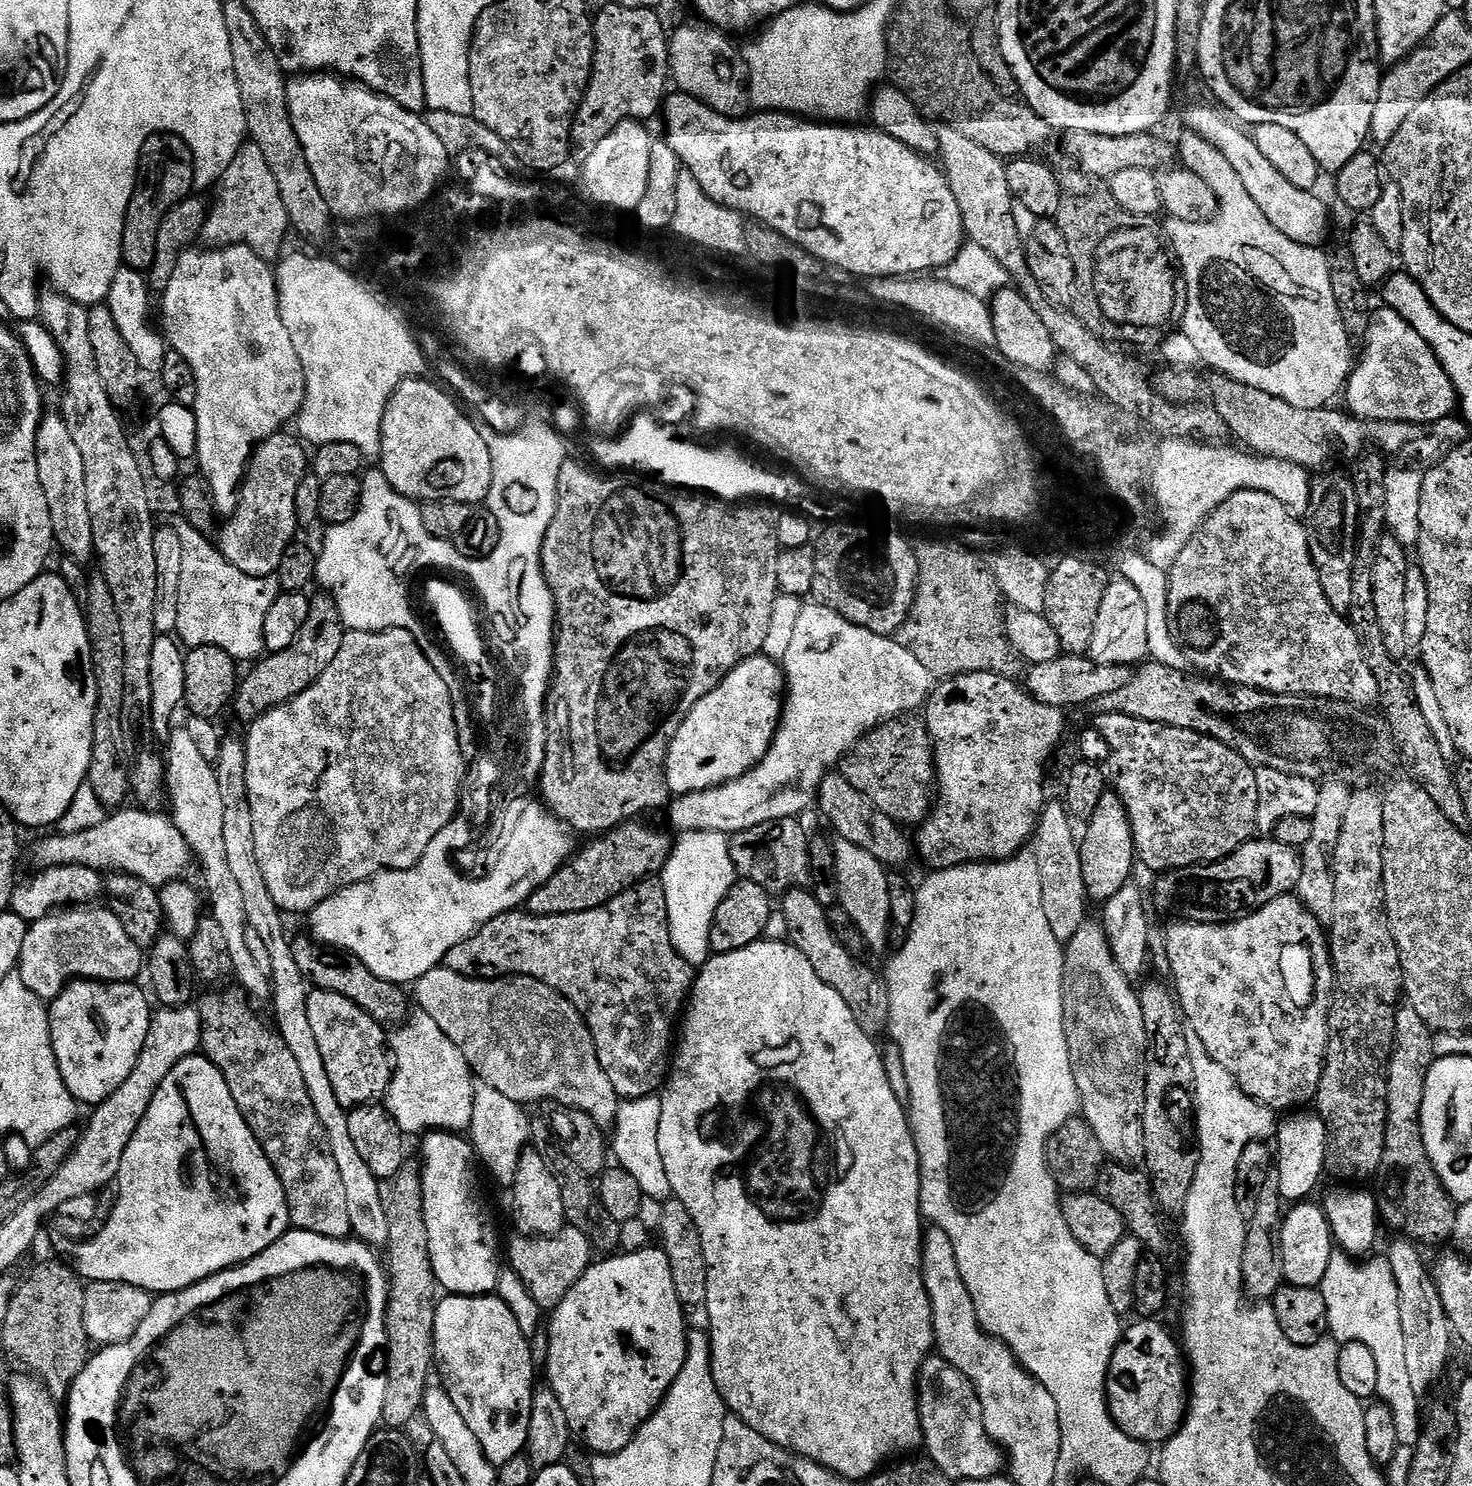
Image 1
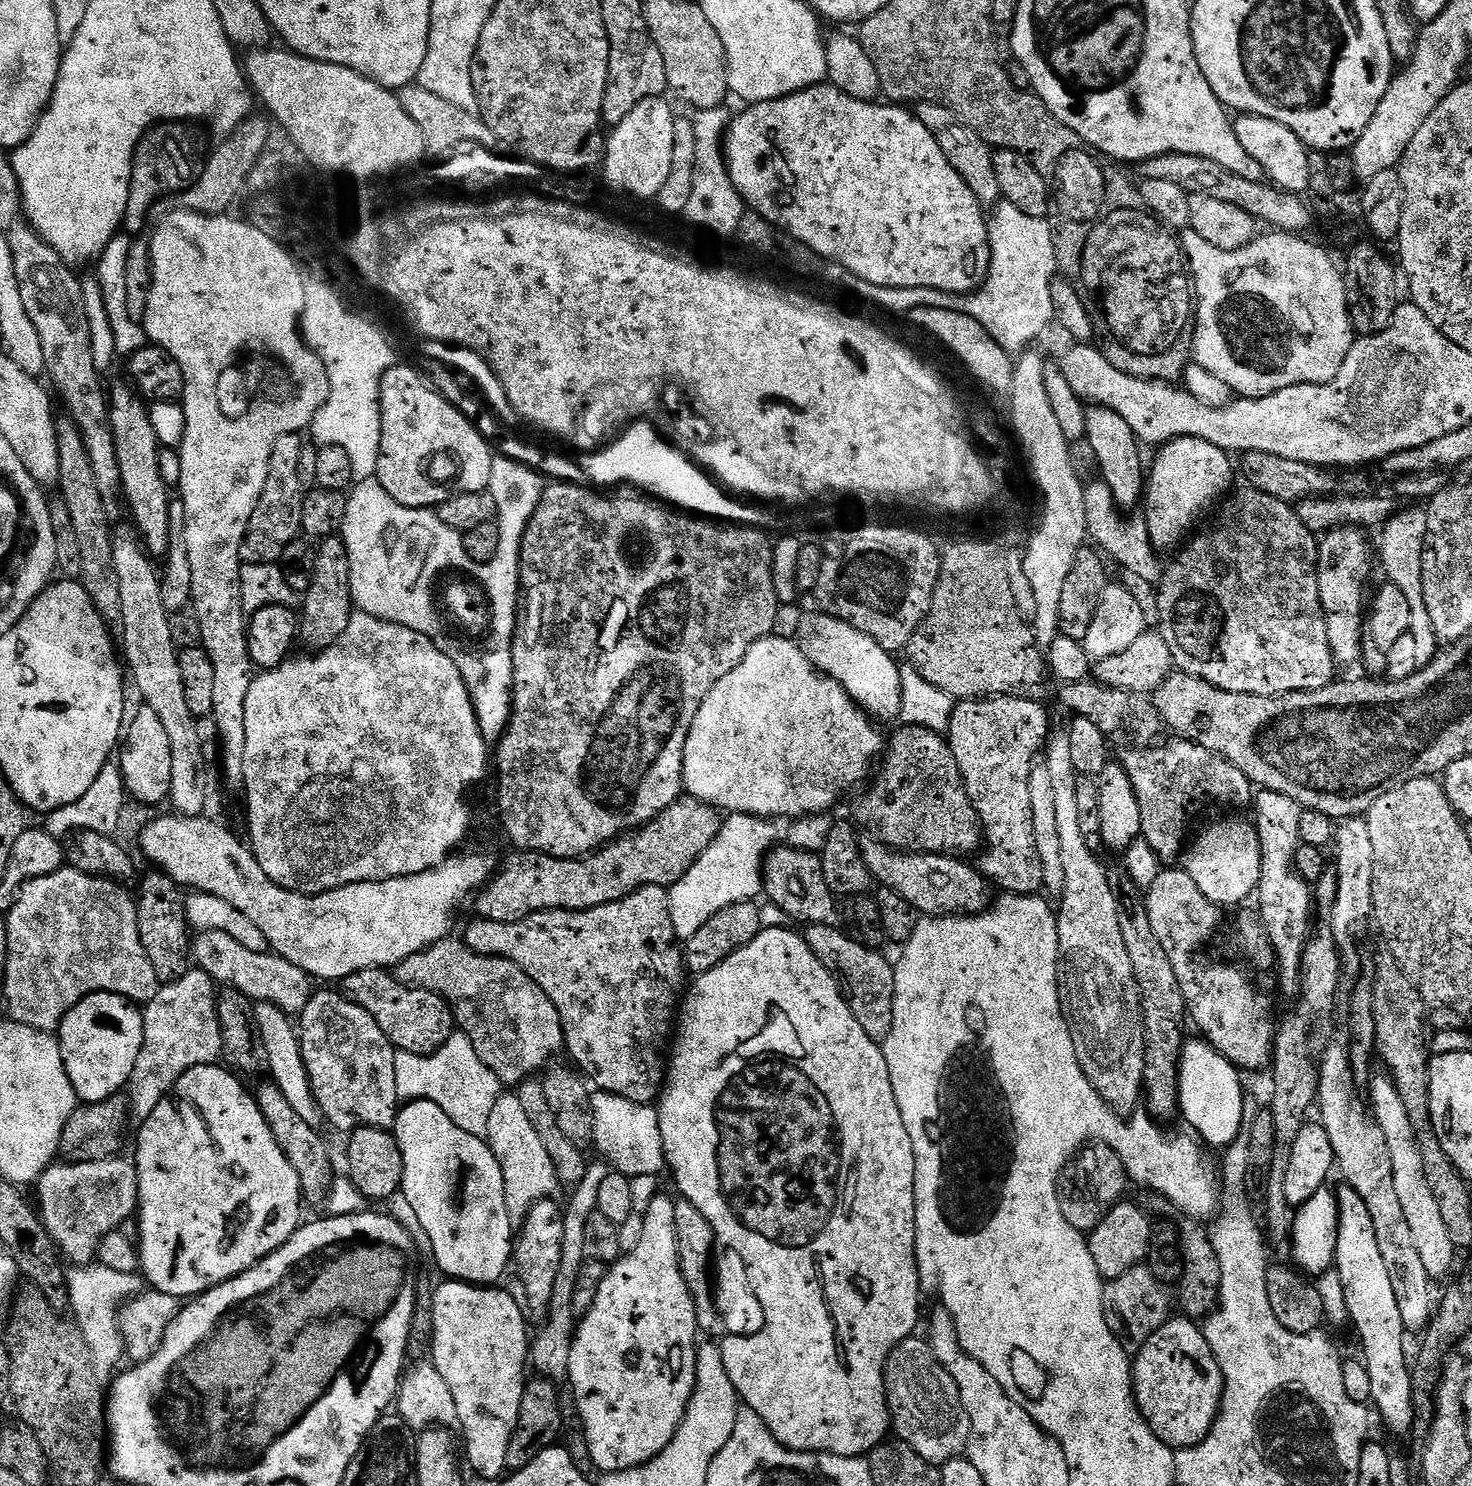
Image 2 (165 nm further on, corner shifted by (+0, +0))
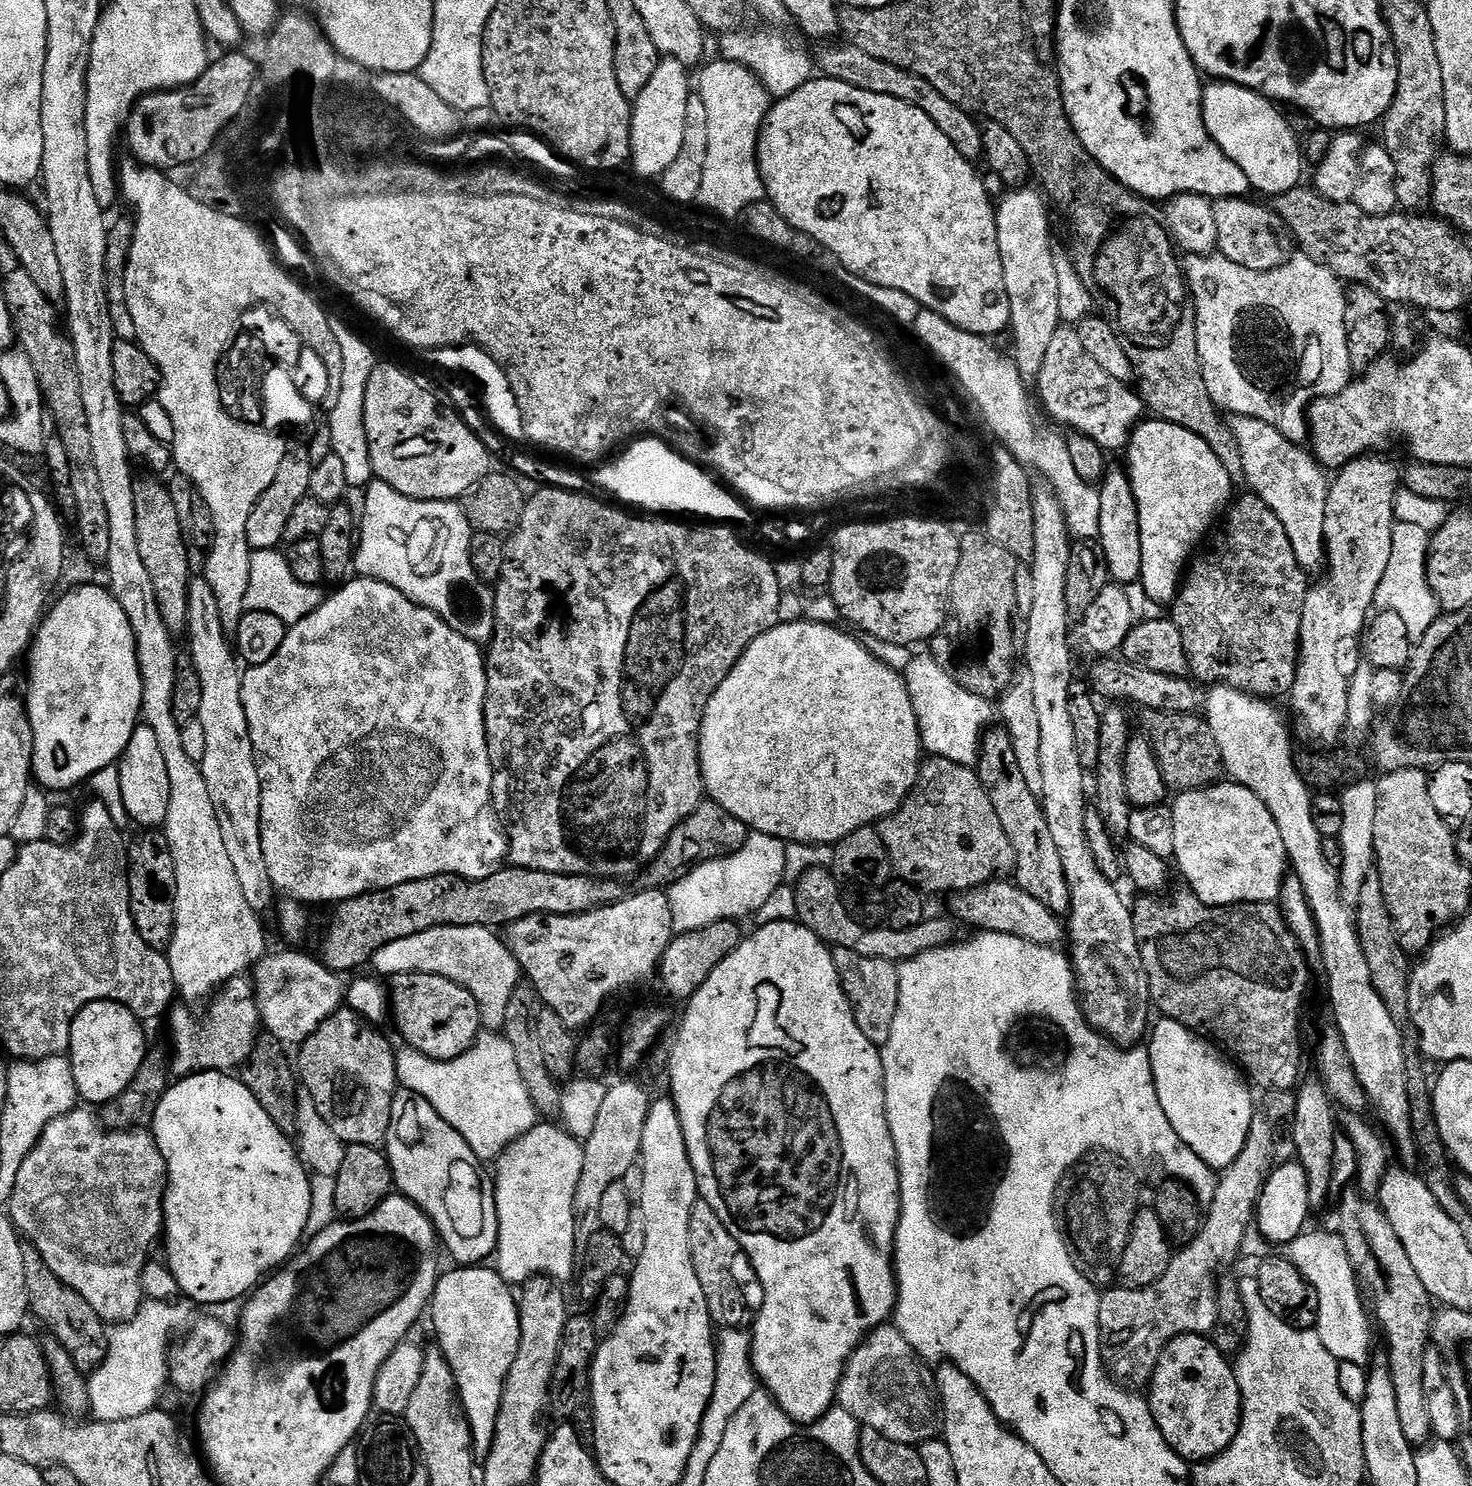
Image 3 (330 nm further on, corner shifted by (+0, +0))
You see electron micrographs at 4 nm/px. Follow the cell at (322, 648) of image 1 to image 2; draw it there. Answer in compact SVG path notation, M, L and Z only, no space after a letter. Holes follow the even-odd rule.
M343 535L325 536L316 548L316 565L314 566L314 582L310 582L310 590L303 597L304 616L298 620L298 636L309 644L309 649L323 650L334 646L342 634L346 634L346 626L350 626L350 618L354 611L352 591L350 590L350 562L348 551L344 545Z

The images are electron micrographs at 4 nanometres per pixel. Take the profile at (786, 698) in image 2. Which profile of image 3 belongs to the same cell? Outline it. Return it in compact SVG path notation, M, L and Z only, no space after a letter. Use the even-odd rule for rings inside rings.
M796 618L793 624L781 622L775 628L771 628L769 632L763 632L759 638L753 642L740 656L739 662L732 667L732 673L721 682L718 690L707 704L704 705L704 717L700 723L700 773L704 779L705 793L710 797L711 803L722 806L722 810L730 810L730 814L734 814L734 818L738 818L738 822L742 822L752 832L761 832L762 834L770 834L774 838L785 841L788 844L815 844L815 845L831 845L834 846L842 838L849 836L854 830L866 828L875 825L877 822L884 820L888 816L892 816L902 806L902 802L910 794L910 790L916 784L916 779L920 773L922 763L922 747L920 742L918 720L915 718L914 706L911 705L910 694L907 693L907 687L904 682L903 675L899 671L896 672L884 660L879 660L870 649L864 644L859 644L852 636L847 636L844 632L839 632L839 627L831 624L815 624L812 621L803 618Z

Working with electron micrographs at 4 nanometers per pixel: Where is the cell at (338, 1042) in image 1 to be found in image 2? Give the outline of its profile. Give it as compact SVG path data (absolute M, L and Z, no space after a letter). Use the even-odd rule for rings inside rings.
M324 990L315 991L298 1020L300 1049L311 1080L312 1092L321 1115L343 1134L360 1127L390 1130L395 1127L400 1101L397 1098L397 1049L386 1038L373 1016L345 995Z

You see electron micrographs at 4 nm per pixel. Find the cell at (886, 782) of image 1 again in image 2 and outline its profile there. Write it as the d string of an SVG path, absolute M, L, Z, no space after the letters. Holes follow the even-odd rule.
M905 723L900 726L887 741L882 763L871 784L872 788L863 789L864 797L856 804L857 821L855 820L861 829L864 827L868 831L865 833L869 837L881 840L886 846L897 848L899 852L968 854L964 852L972 852L976 847L981 847L984 828L980 825L980 815L976 813L976 807L968 797L962 770L958 770L952 746L941 733L920 725Z

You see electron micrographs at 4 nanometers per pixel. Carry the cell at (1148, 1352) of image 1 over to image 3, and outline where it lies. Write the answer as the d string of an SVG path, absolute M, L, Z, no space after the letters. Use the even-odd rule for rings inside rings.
M1207 1335L1179 1336L1164 1347L1146 1399L1166 1442L1189 1462L1222 1455L1240 1429L1242 1405L1235 1367Z

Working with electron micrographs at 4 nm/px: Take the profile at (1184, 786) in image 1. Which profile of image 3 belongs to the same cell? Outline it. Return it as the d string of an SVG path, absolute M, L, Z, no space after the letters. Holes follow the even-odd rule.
M992 726L983 733L979 742L978 775L984 789L990 794L990 802L994 802L998 822L1002 822L1002 830L1006 830L1014 848L1014 882L1026 890L1030 898L1038 898L1038 902L1042 902L1042 906L1051 912L1067 913L1072 903L1062 860L1058 858L1058 846L1054 846L1054 838L1050 838L1050 826L1046 826L1043 807L1028 808L1034 801L1034 795L1020 778L1014 748L1003 727Z

